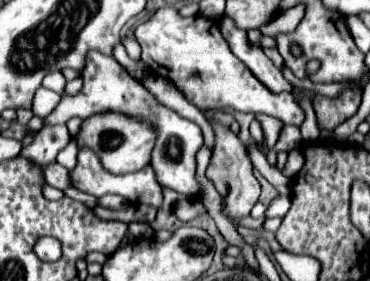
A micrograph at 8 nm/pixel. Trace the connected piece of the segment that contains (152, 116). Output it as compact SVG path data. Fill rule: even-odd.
M91 51L87 55L87 65L83 69L83 89L75 97L63 97L55 111L45 119L49 125L65 123L69 117L87 119L97 115L97 111L123 111L125 115L139 115L139 119L147 119L151 127L155 127L155 147L151 153L151 167L159 185L163 189L173 189L185 197L199 197L201 185L197 181L197 163L195 153L203 145L203 133L199 125L189 119L179 117L173 109L159 103L139 81L135 81L113 57Z

